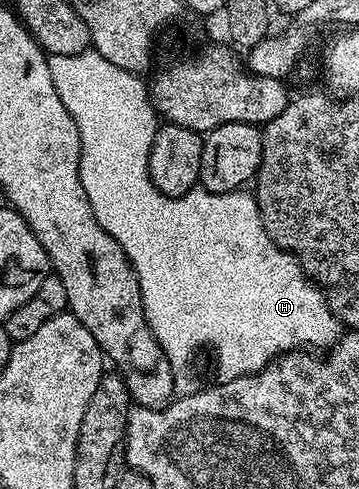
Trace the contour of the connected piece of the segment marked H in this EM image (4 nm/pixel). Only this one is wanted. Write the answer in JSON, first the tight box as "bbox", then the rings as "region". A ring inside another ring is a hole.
{"bbox":[47,47,343,394],"region":[[[92,47],[84,49],[79,55],[48,54],[47,72],[51,75],[53,89],[59,91],[61,105],[67,107],[69,119],[75,123],[77,128],[77,144],[79,146],[77,179],[85,192],[85,200],[91,203],[93,218],[99,223],[101,232],[106,233],[109,238],[117,242],[117,248],[125,252],[125,258],[133,266],[133,274],[137,277],[137,282],[139,283],[145,318],[159,343],[159,347],[163,347],[163,355],[167,355],[167,363],[171,363],[173,388],[178,394],[195,393],[199,388],[197,377],[193,374],[193,356],[200,349],[213,349],[213,365],[217,368],[216,380],[222,382],[257,373],[263,367],[270,365],[282,353],[291,353],[304,349],[309,351],[328,351],[341,340],[343,326],[338,321],[337,316],[330,311],[329,305],[325,301],[323,294],[321,294],[320,289],[302,271],[301,264],[287,250],[280,249],[271,239],[271,235],[265,233],[261,212],[257,206],[257,198],[252,192],[212,193],[206,189],[194,187],[181,197],[168,197],[158,191],[149,174],[149,156],[151,155],[153,140],[159,128],[159,114],[153,108],[146,82],[141,82],[142,78],[138,74],[123,71],[123,67],[115,67],[115,63],[111,63],[108,59],[103,59],[103,55],[99,55]]]}

